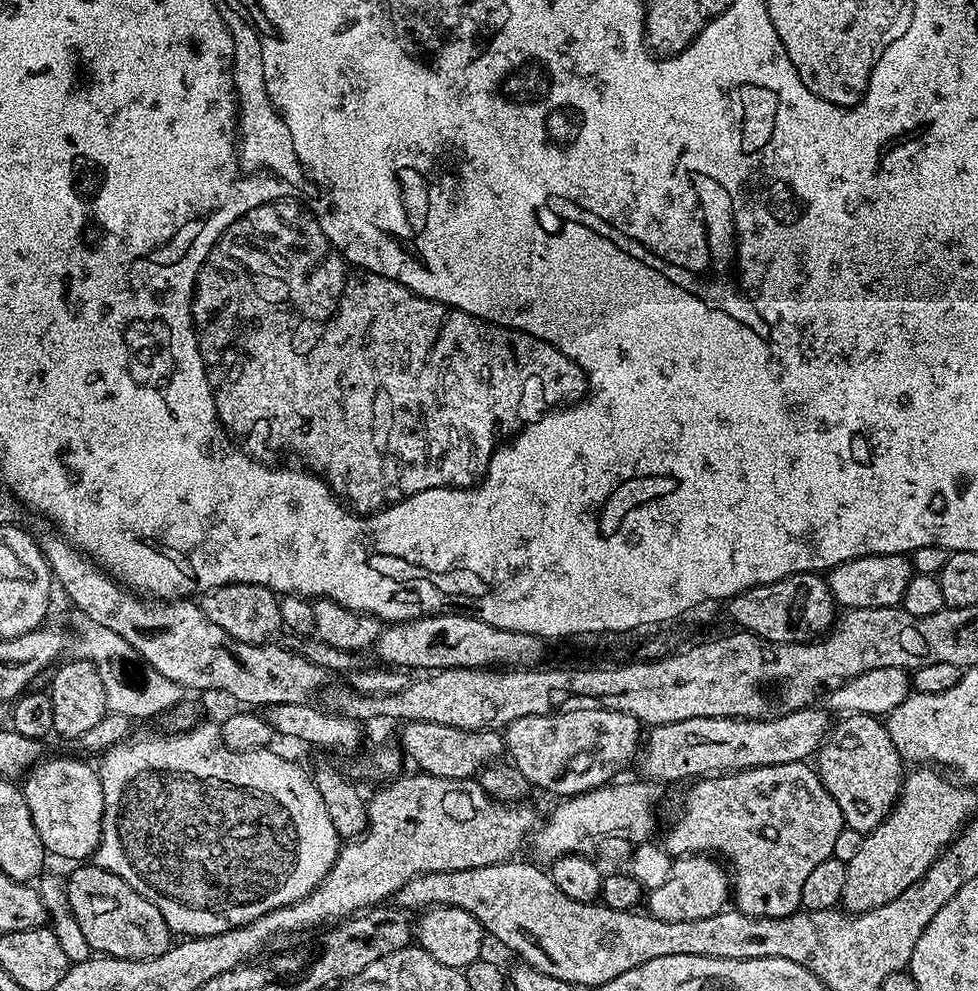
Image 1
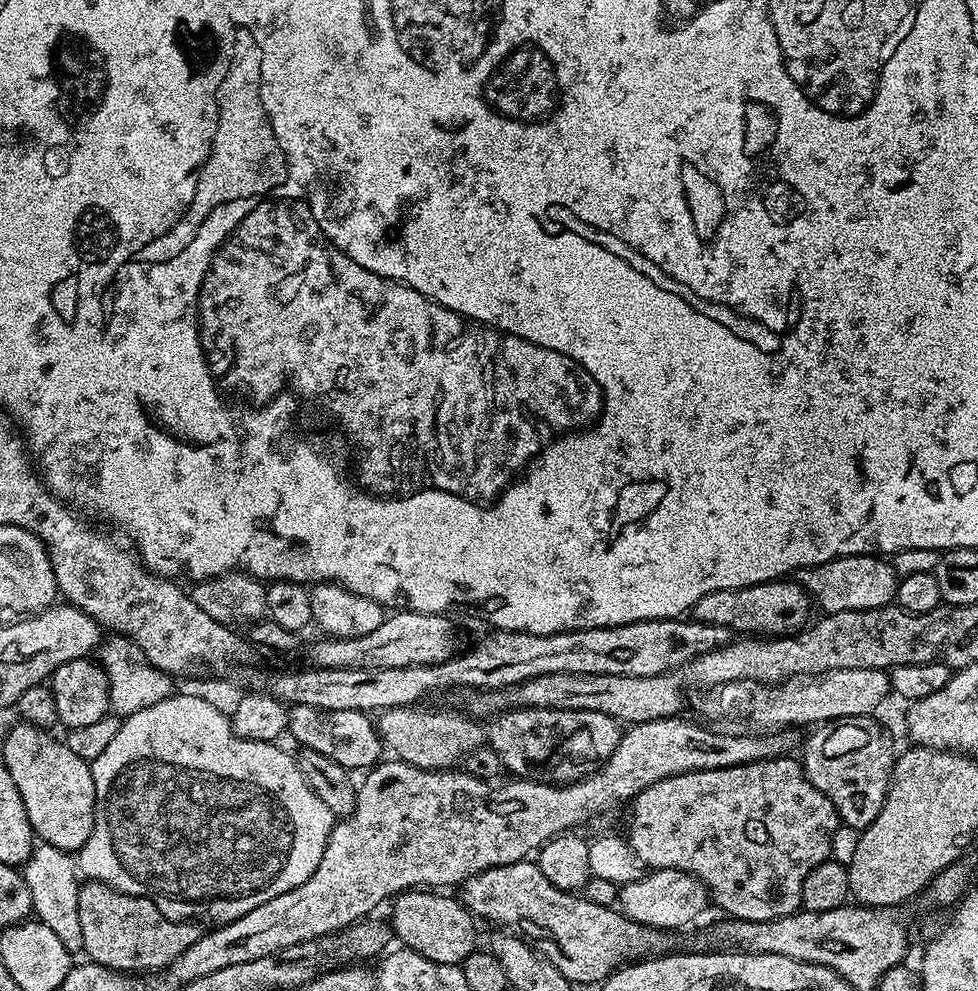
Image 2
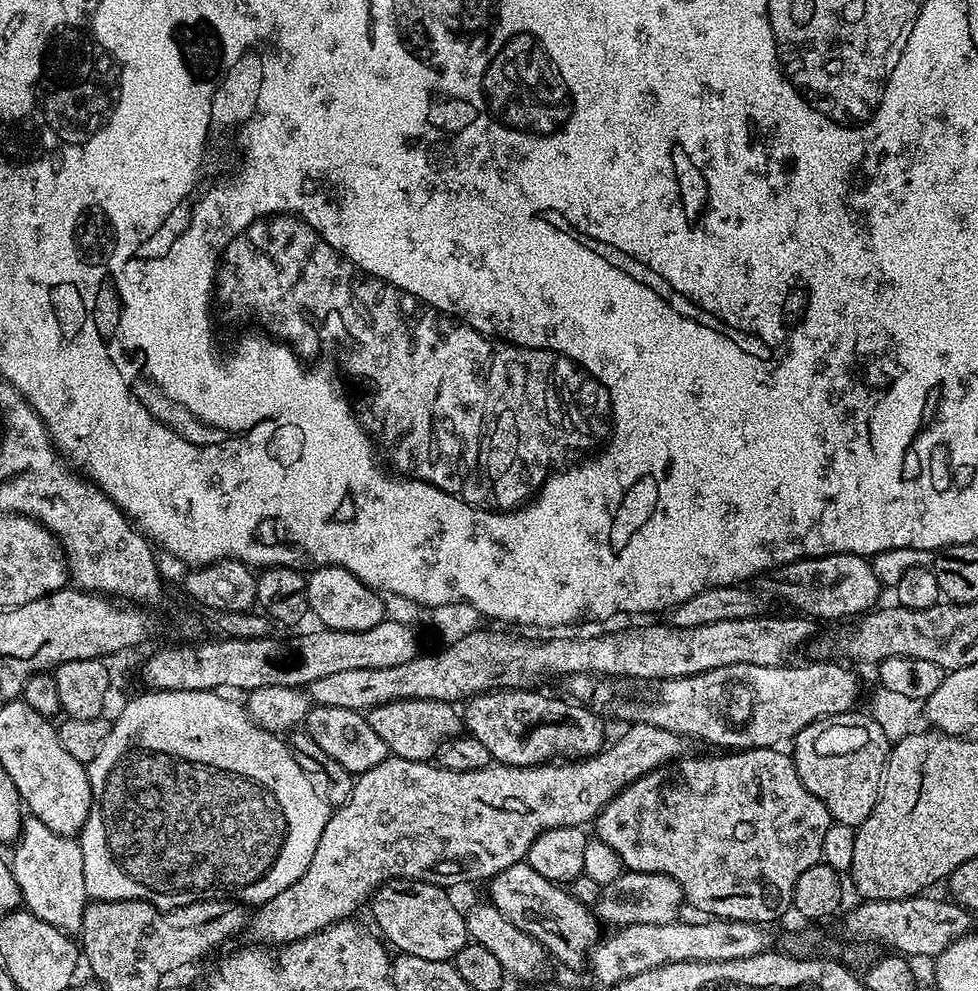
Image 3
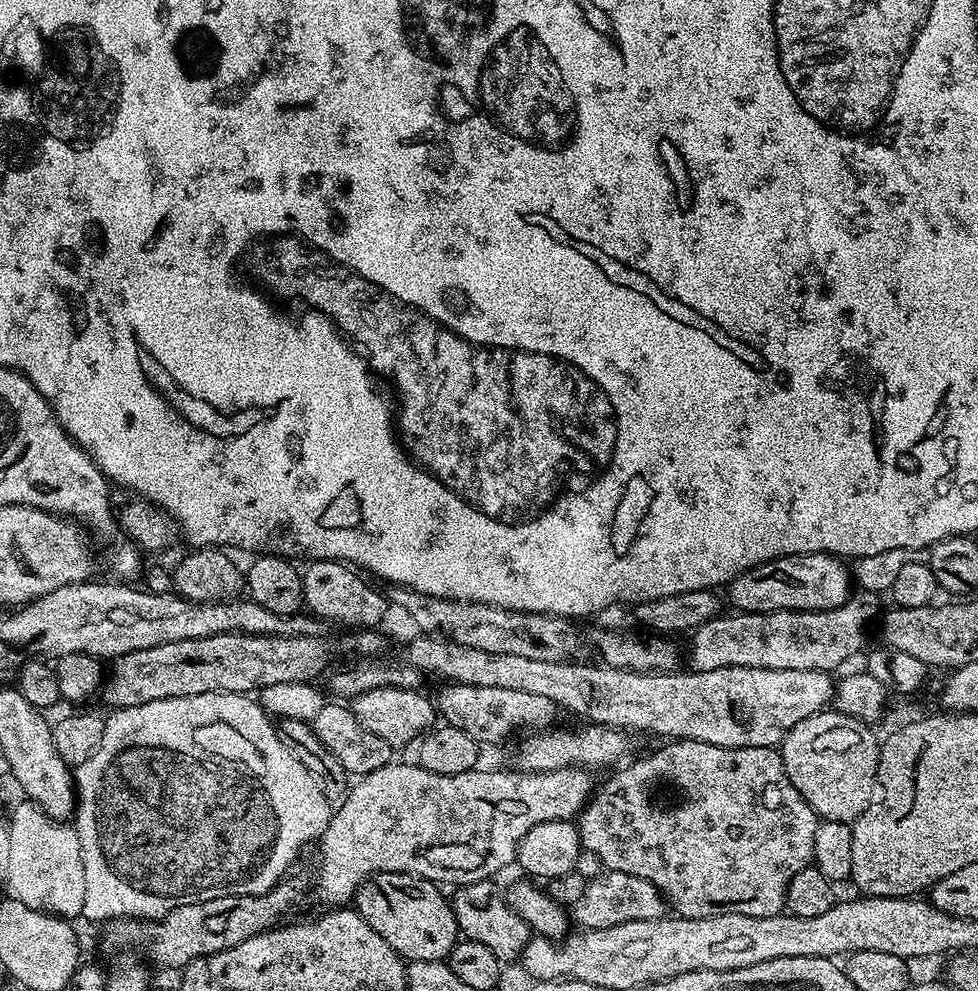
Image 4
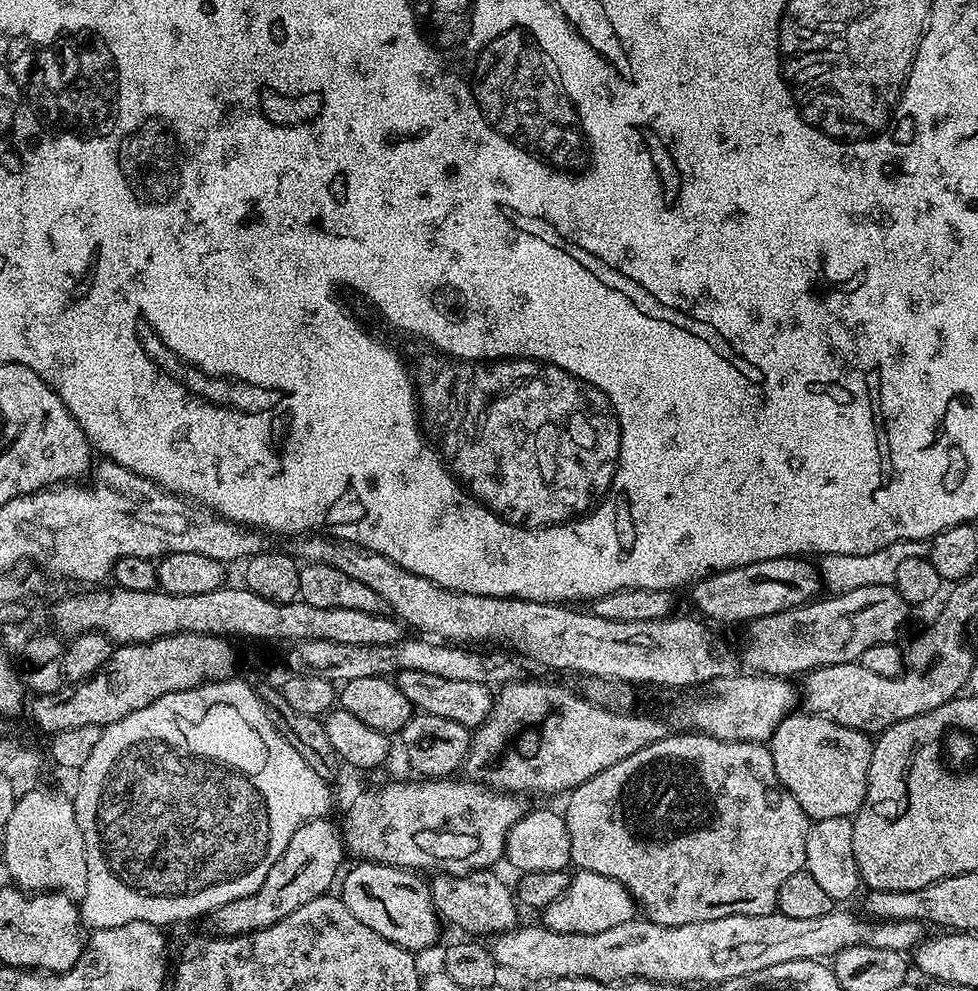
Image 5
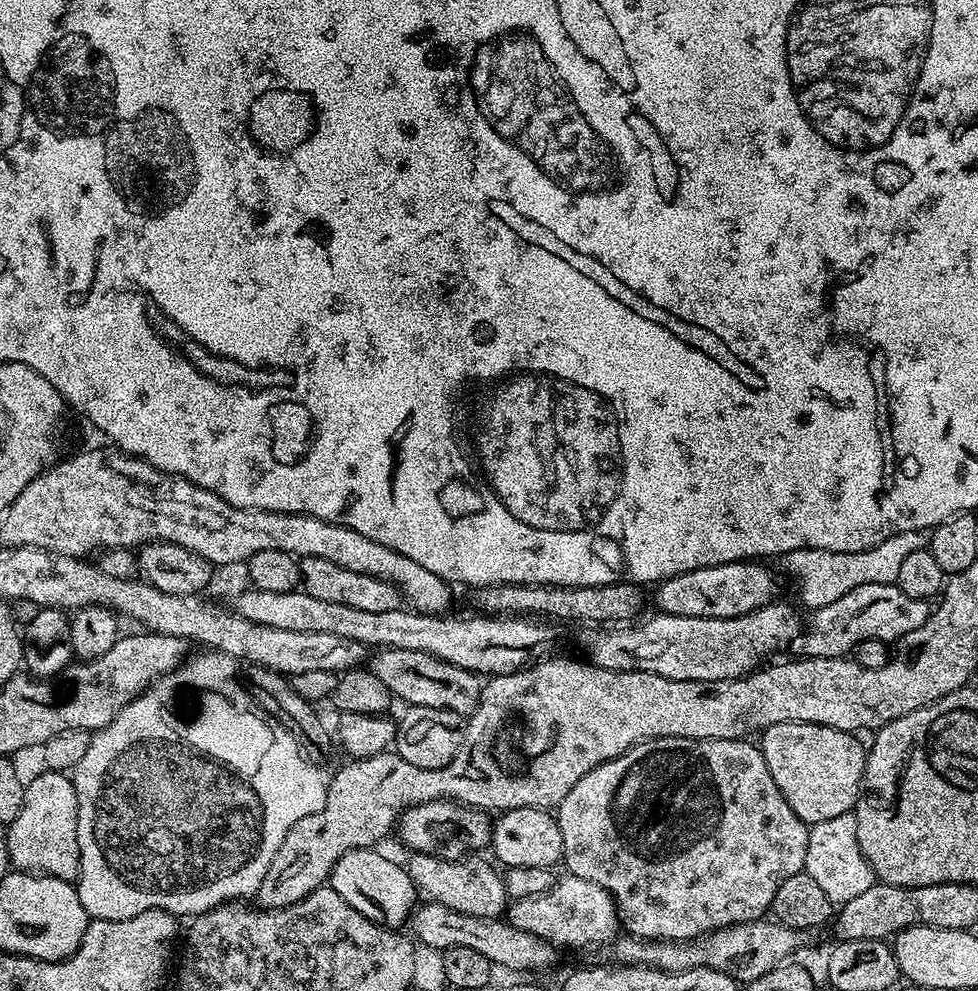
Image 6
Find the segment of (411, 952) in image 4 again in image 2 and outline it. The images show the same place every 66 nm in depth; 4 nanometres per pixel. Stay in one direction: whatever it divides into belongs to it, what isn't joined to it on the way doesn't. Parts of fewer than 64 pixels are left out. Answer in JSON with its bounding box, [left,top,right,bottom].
[390,890,477,966]

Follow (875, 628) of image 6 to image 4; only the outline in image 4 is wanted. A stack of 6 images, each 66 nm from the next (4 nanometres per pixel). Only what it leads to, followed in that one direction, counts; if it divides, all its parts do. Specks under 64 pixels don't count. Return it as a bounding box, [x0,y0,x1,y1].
[688,591,882,673]

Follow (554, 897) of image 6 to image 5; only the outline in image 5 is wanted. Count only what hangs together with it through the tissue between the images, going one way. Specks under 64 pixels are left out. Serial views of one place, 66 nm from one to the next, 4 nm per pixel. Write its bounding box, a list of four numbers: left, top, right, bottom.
[542,870,638,934]

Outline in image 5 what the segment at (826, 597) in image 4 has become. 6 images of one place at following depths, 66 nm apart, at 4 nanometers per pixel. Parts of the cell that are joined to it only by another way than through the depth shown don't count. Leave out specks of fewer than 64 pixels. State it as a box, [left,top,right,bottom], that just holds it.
[691,556,822,624]

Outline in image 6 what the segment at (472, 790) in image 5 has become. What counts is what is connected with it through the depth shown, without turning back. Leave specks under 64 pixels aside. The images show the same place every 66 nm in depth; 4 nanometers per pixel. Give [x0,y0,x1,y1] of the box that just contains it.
[398,800,493,857]

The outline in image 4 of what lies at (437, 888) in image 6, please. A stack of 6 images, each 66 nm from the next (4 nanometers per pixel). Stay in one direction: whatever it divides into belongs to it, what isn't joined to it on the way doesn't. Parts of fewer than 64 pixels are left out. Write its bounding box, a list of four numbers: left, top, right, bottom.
[451,880,533,962]

